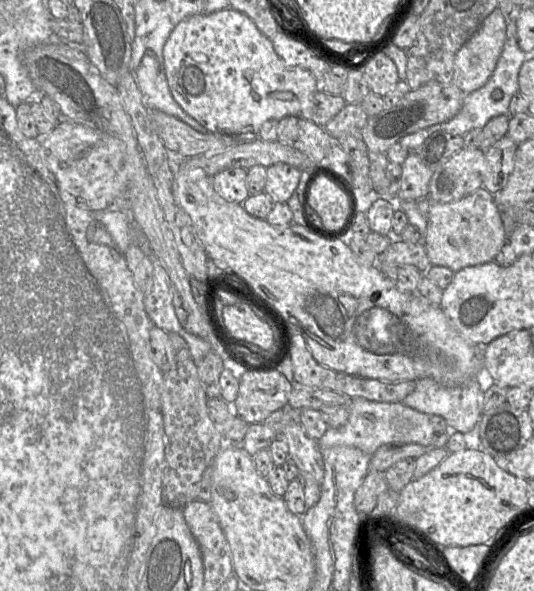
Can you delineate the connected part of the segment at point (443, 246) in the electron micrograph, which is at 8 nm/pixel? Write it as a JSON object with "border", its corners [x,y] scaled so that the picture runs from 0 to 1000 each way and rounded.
{"border":[[[904,316],[850,342],[807,342],[798,369],[792,415],[805,445],[850,460],[925,442],[949,408],[951,393],[929,332]]]}

